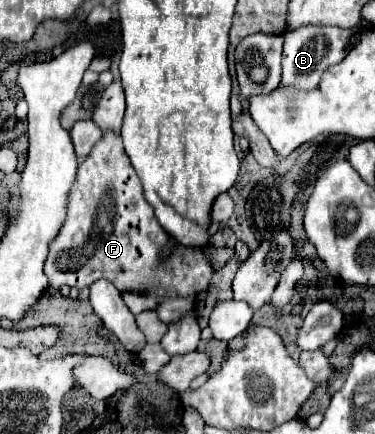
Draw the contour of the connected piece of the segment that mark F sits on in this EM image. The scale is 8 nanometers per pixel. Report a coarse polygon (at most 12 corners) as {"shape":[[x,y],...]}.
{"shape":[[121,136],[77,168],[49,286],[195,298],[213,268],[171,258]]}

